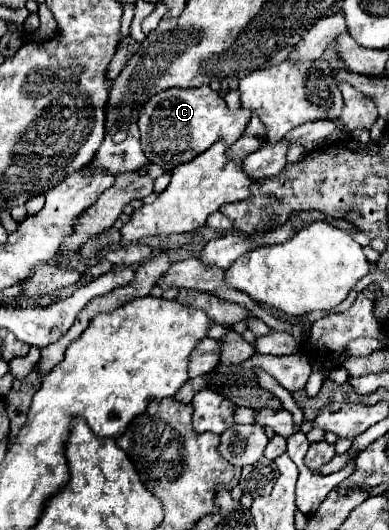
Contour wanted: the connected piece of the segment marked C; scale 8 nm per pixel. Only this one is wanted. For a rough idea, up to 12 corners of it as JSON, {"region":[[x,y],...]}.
{"region":[[210,86],[168,88],[140,112],[146,158],[172,170],[250,122]]}

